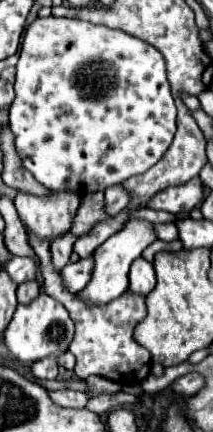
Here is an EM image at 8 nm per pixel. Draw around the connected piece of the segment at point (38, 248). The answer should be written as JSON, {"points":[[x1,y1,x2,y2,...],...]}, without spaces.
{"points":[[30,240,30,246,42,264,44,290,68,310,70,318,76,324,76,334,68,350,76,356,74,372,78,378,86,380,94,374,118,384,142,384,142,380,146,380,150,374,150,352,134,340,134,328,146,316,144,300,140,296,124,292,118,300,114,300,114,304,104,304,102,308,86,308,86,304,82,304,76,294,70,294,66,288,62,288,60,272,54,272,54,268,50,268,50,244,46,244,46,240]]}

